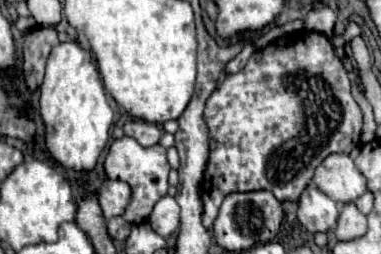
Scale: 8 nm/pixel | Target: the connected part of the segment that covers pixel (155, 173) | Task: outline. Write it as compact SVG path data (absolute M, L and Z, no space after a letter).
M119 138L119 140L113 140L113 144L109 146L109 152L107 152L107 158L105 158L105 172L111 180L123 180L131 186L133 190L133 198L131 198L131 204L127 206L123 218L131 224L141 224L147 220L147 216L151 214L155 202L167 194L167 176L169 176L169 162L167 162L167 156L165 156L165 148L161 144L155 144L155 146L149 146L149 148L143 148L141 144L137 144L137 140L133 138Z

